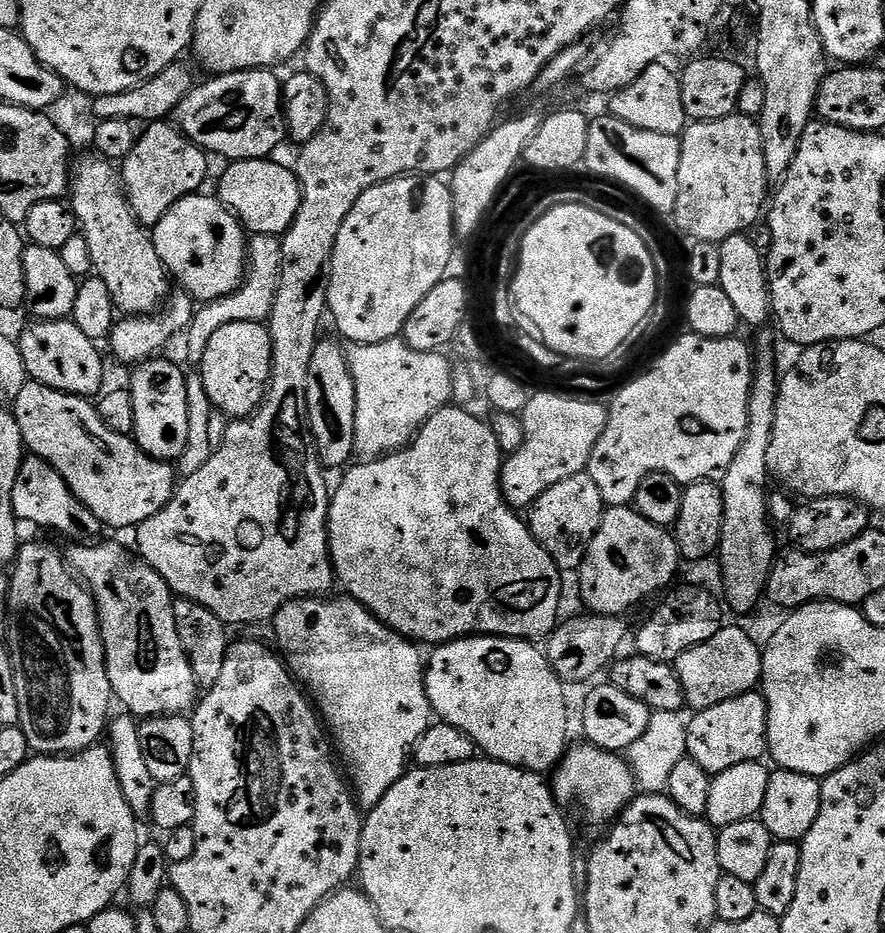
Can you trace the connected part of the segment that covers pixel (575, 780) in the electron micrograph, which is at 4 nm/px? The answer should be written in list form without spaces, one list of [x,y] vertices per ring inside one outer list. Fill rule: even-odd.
[[[587,742],[579,743],[569,747],[551,773],[552,794],[561,805],[576,803],[592,820],[615,821],[638,792],[632,767],[623,755],[607,752]]]

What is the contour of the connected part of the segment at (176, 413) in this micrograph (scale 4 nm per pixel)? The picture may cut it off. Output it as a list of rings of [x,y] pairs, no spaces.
[[[164,359],[145,360],[133,371],[136,373],[132,376],[130,391],[134,402],[134,439],[136,445],[150,458],[176,462],[186,450],[189,437],[188,376],[178,365]]]

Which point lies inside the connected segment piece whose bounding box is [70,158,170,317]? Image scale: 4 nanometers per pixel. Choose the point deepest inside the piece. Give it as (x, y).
(123, 254)

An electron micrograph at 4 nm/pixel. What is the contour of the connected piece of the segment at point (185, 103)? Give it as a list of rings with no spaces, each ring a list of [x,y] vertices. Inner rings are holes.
[[[251,68],[245,72],[226,72],[223,74],[213,75],[208,78],[205,84],[197,83],[190,90],[190,94],[186,94],[186,98],[182,98],[182,102],[178,102],[174,113],[174,123],[185,136],[189,136],[190,139],[195,142],[199,148],[204,149],[205,152],[211,154],[213,157],[225,156],[225,161],[231,162],[233,160],[262,160],[273,155],[272,152],[280,143],[285,143],[288,127],[284,121],[284,94],[282,91],[282,80],[281,77],[276,77],[277,73],[275,71],[269,70],[267,68]]]

